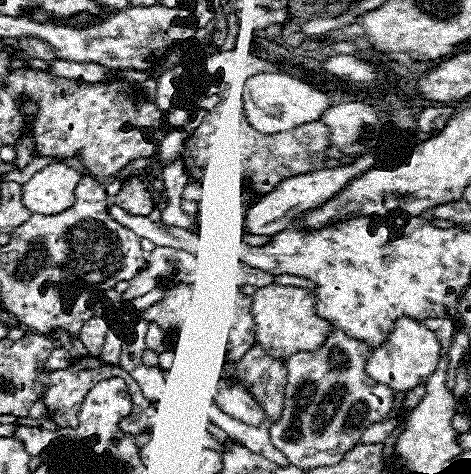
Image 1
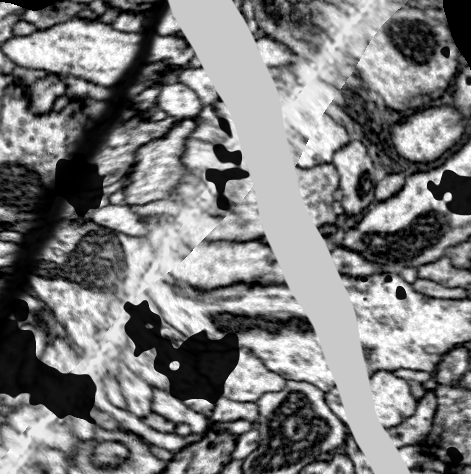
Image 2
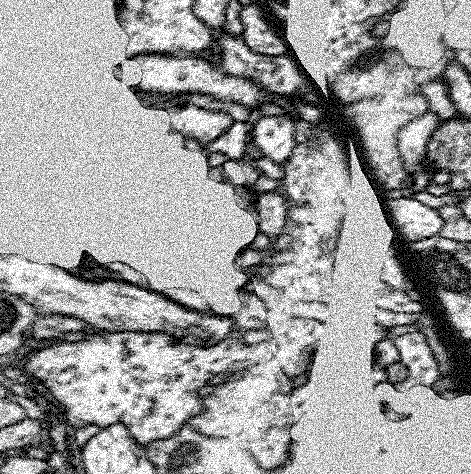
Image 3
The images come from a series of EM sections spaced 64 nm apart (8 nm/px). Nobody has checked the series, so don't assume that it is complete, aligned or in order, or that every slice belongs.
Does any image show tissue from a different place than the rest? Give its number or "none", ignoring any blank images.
none

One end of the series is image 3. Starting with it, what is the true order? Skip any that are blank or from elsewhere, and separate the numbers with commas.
3, 1, 2

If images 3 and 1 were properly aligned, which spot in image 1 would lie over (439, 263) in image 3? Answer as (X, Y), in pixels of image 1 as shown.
(42, 243)

